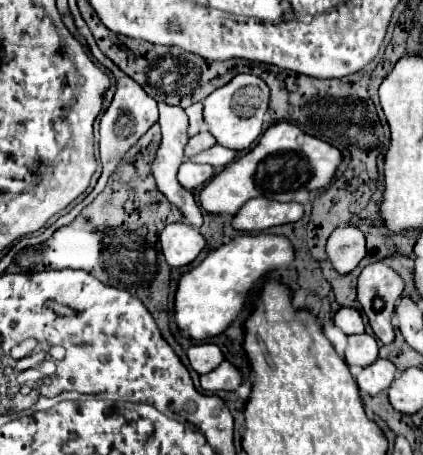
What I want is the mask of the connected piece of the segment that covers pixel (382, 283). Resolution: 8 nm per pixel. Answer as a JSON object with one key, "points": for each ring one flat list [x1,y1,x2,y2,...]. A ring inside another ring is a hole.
{"points":[[383,262,369,264,361,270,357,282,357,300,369,318,375,336,383,344,391,344,395,334,391,326,391,316,395,310,395,300,403,292,401,276]]}

